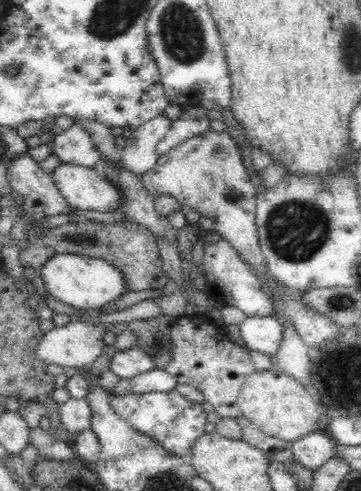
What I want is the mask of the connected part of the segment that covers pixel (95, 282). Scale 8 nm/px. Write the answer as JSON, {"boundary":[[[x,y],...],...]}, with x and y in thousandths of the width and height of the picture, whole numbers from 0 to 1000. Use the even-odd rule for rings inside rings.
{"boundary":[[[163,515],[111,546],[111,562],[122,570],[125,593],[152,609],[186,617],[216,631],[269,629],[324,613],[335,601],[357,595],[357,578],[346,560],[299,532],[274,525],[208,519],[202,515]]]}

